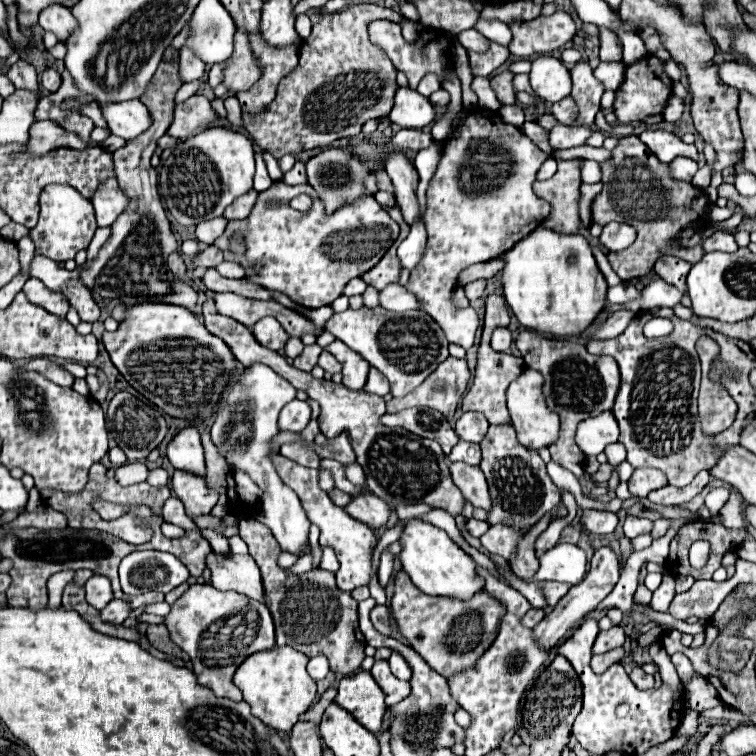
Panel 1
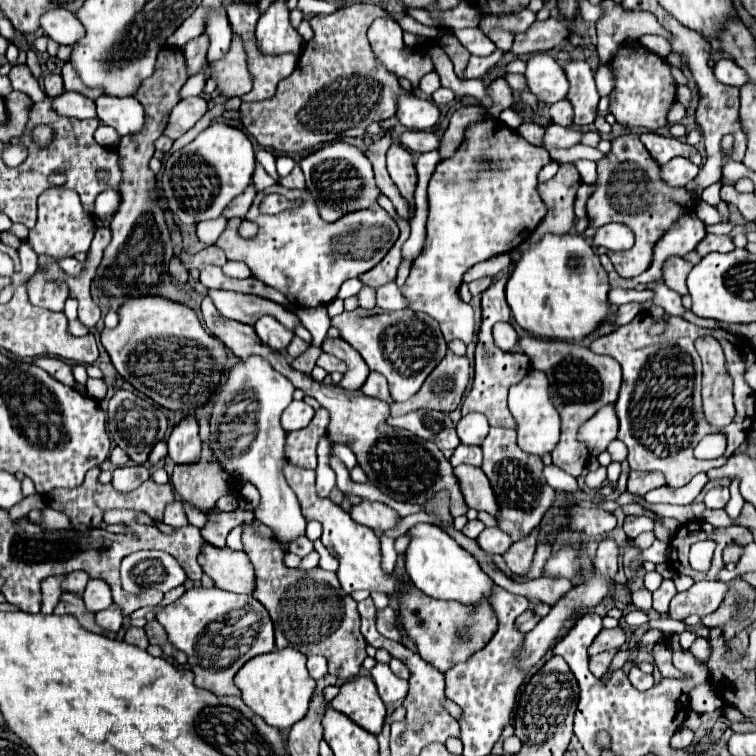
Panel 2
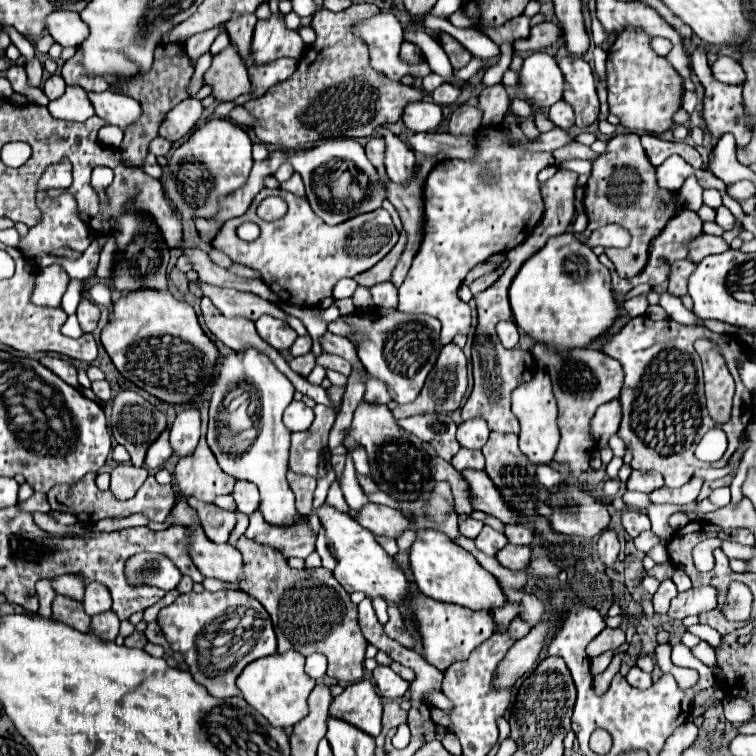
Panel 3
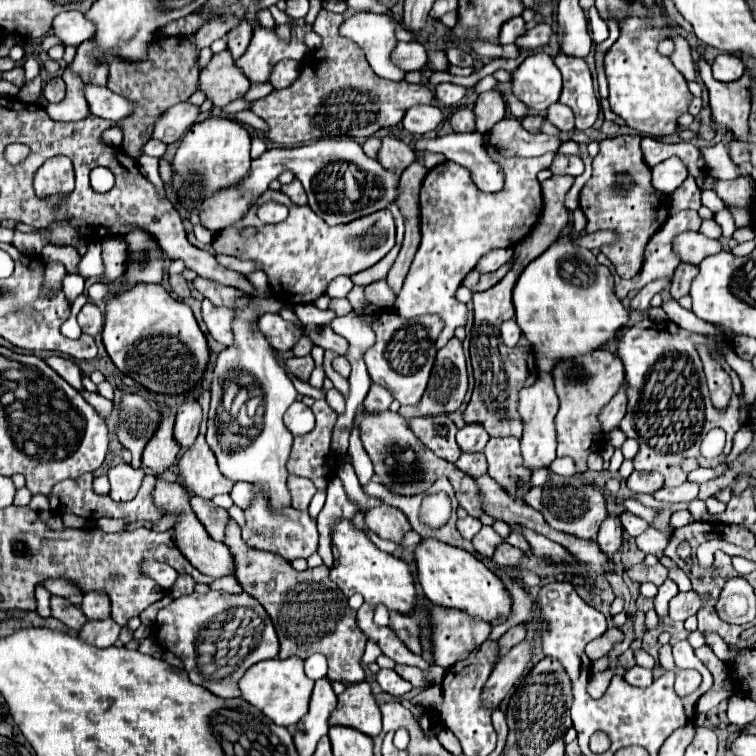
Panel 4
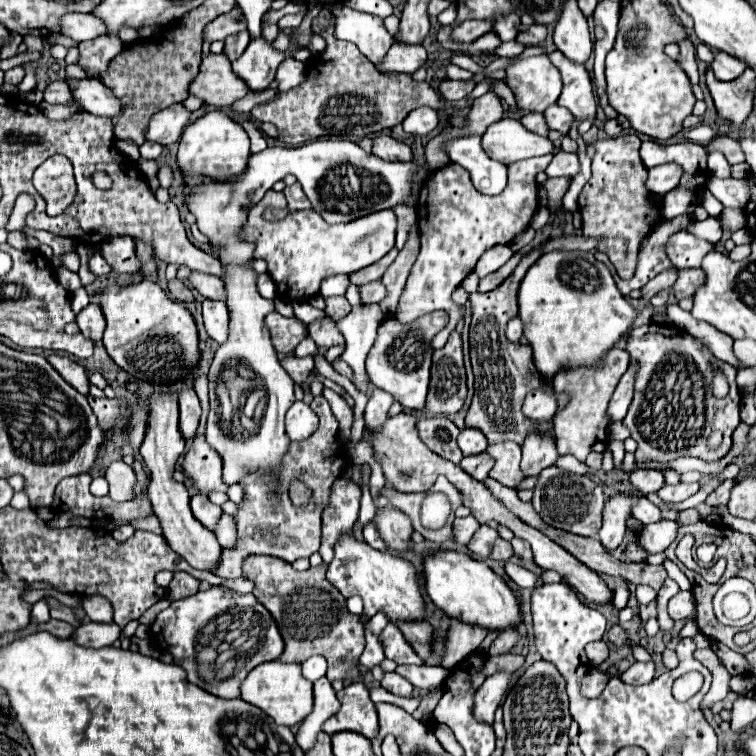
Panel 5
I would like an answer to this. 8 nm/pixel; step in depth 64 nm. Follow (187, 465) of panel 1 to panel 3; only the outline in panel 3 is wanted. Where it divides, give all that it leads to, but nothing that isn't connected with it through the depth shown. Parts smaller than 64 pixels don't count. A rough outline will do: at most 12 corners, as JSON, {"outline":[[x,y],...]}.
{"outline":[[188,408],[170,428],[174,456],[186,458],[198,448],[200,412]]}

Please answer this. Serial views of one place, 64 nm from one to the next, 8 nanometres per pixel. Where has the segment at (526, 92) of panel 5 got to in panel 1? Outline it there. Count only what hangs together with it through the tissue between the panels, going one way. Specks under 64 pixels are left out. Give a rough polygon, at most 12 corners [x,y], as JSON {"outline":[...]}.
{"outline":[[562,60],[532,62],[530,86],[544,102],[570,96],[572,78]]}

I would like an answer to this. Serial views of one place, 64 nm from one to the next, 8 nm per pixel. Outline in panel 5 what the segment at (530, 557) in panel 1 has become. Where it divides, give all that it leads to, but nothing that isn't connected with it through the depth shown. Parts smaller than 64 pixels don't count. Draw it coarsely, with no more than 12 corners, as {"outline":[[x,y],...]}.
{"outline":[[498,538],[490,558],[508,562],[514,556],[510,542]]}

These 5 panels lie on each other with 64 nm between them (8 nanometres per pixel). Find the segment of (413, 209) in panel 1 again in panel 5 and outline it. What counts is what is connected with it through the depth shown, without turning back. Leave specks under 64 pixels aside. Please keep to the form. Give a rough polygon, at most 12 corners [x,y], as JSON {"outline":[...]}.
{"outline":[[374,138],[372,152],[386,162],[412,162],[410,146]]}

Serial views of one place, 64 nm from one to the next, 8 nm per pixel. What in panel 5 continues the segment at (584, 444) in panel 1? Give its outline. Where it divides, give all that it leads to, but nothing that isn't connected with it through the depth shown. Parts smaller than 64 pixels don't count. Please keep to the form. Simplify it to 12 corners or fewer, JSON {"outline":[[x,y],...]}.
{"outline":[[632,364],[608,404],[610,424],[620,422],[634,392]]}

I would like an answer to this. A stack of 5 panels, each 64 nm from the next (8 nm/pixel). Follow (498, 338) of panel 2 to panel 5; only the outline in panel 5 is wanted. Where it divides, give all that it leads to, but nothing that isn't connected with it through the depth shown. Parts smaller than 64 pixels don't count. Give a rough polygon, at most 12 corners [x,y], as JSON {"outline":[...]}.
{"outline":[[512,318],[506,324],[506,338],[518,342],[522,338],[520,318]]}

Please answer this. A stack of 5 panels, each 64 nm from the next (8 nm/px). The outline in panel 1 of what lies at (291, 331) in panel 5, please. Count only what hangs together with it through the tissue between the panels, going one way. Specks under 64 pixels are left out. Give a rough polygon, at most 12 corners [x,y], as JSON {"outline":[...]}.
{"outline":[[272,316],[258,320],[252,334],[262,346],[282,350],[288,334]]}

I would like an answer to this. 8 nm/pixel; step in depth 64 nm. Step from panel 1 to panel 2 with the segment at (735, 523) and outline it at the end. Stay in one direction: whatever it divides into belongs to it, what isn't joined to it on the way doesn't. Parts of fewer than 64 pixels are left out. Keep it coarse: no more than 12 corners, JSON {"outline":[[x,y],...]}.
{"outline":[[738,482],[730,484],[730,500],[724,506],[732,520],[740,516],[744,498]]}

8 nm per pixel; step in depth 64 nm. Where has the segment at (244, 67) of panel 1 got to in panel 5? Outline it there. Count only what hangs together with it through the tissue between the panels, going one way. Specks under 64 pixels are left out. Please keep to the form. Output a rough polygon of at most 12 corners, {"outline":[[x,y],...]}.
{"outline":[[226,54],[202,58],[190,94],[224,108],[250,92]]}

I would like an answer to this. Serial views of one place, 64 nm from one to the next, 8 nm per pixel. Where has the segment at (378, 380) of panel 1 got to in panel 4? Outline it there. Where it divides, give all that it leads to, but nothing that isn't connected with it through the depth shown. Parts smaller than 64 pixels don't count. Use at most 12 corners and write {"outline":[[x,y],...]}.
{"outline":[[372,382],[364,408],[388,410],[394,398],[386,388]]}

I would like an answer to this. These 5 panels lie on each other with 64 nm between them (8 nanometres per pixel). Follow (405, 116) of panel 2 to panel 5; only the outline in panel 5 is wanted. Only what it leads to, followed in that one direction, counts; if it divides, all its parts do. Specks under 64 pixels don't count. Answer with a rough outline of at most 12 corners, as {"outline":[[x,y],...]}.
{"outline":[[412,110],[404,122],[408,134],[428,134],[438,126],[438,112]]}

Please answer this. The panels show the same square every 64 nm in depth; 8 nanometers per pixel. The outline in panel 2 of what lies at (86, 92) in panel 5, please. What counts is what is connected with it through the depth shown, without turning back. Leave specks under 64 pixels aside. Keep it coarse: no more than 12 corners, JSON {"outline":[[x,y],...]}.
{"outline":[[96,98],[102,124],[120,136],[144,128],[136,98]]}

